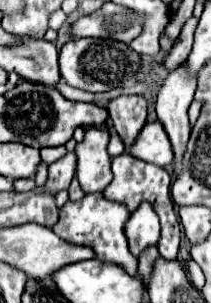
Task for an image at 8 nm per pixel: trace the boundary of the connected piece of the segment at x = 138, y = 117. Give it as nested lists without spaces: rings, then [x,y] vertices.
[[[121,95],[109,101],[107,111],[123,143],[133,143],[147,119],[147,101],[141,95]]]

